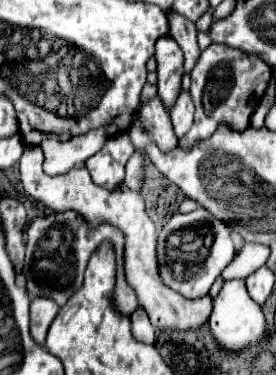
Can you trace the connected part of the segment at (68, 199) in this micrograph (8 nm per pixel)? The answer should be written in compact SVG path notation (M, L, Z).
M26 147L20 159L20 175L22 185L28 195L32 195L36 201L44 203L46 207L54 211L82 211L82 215L92 223L112 223L120 227L126 235L126 279L136 289L140 307L144 307L150 315L152 325L170 327L176 331L198 331L202 325L208 323L210 311L212 311L212 297L198 299L196 303L188 303L188 299L180 299L180 295L168 291L160 283L158 271L156 271L156 235L158 229L150 221L150 217L144 211L144 201L138 191L128 189L126 185L116 187L114 191L106 191L92 183L90 173L84 167L74 167L68 173L50 177L42 171L42 151L38 147Z

